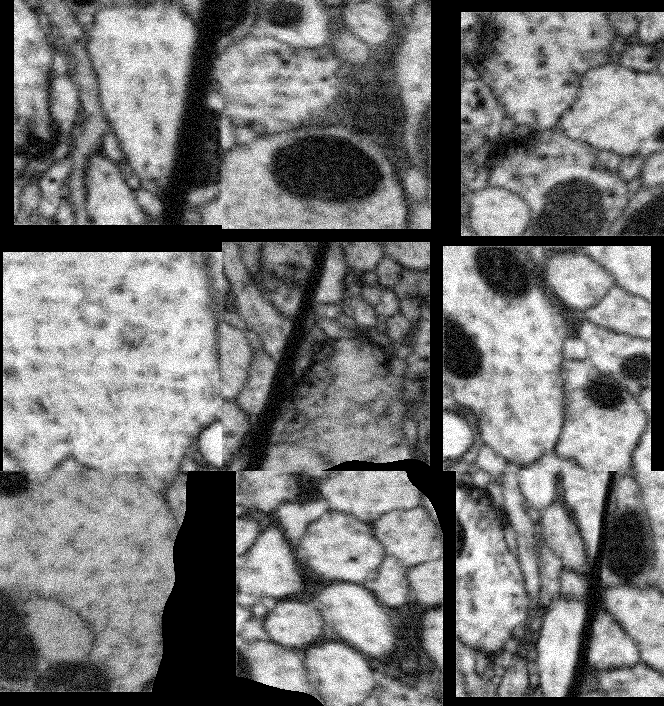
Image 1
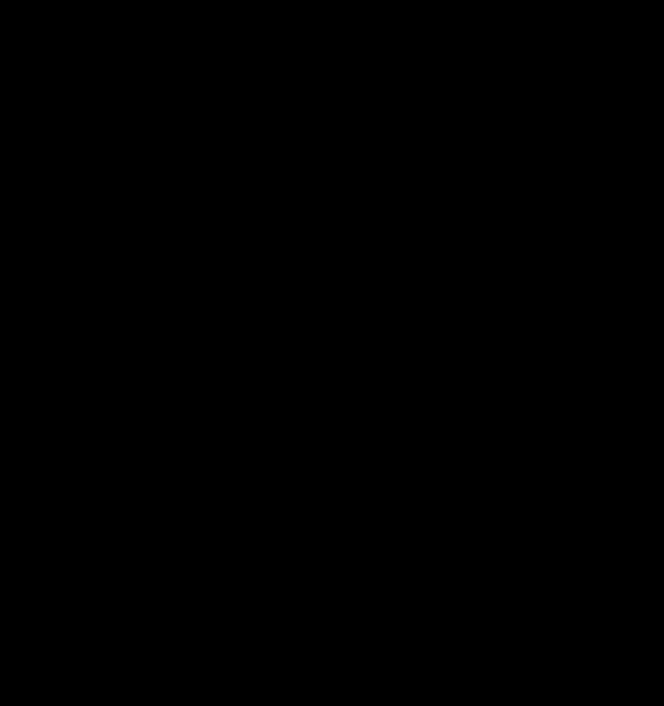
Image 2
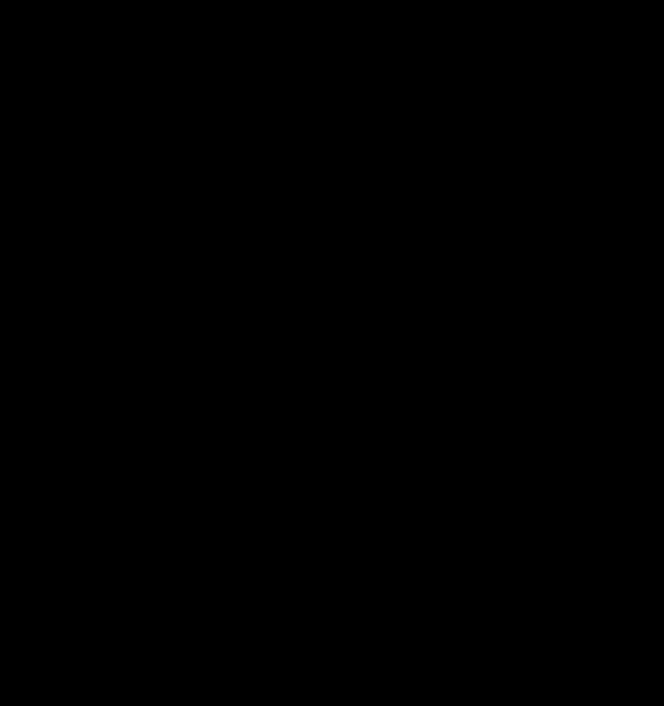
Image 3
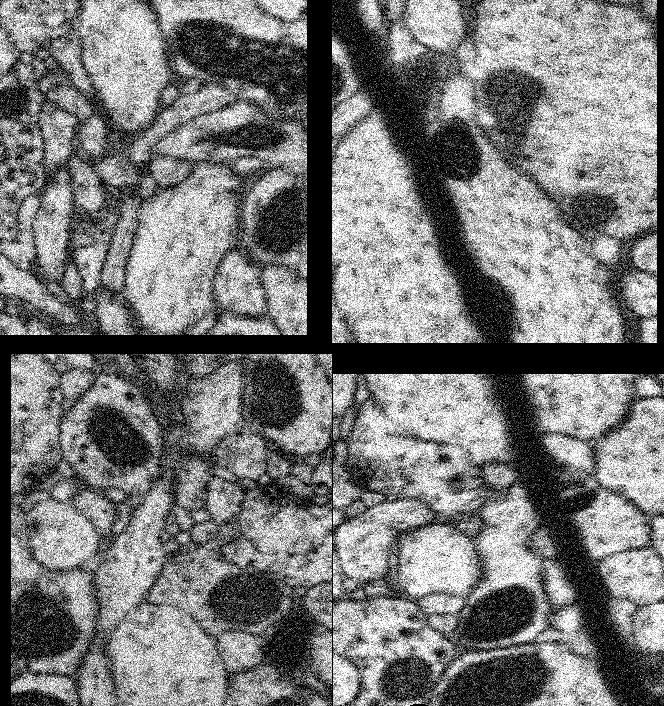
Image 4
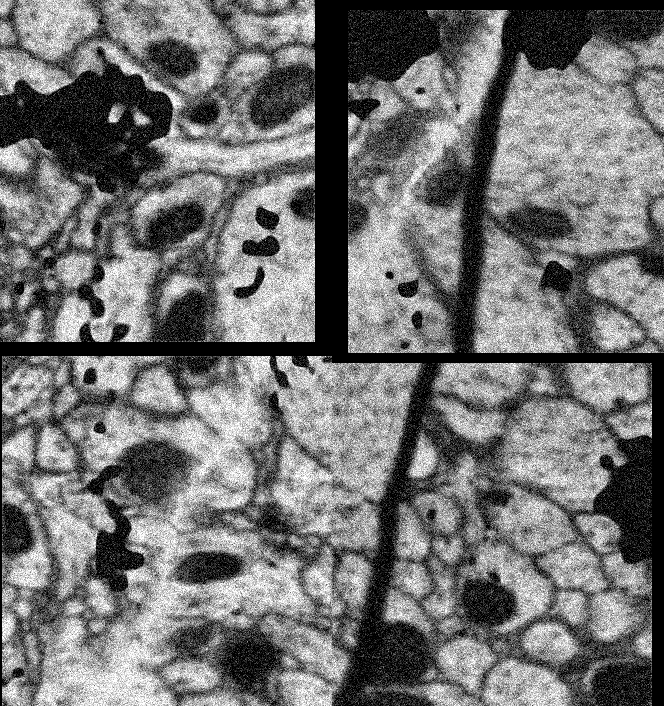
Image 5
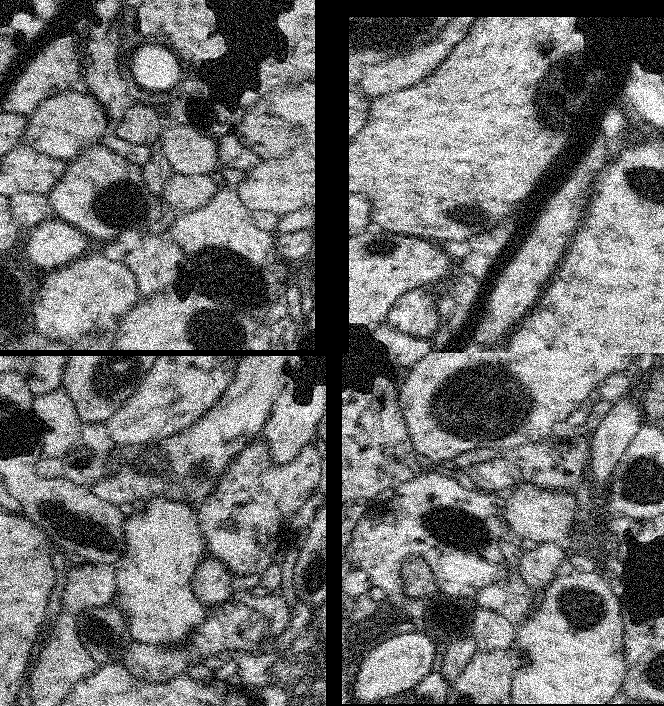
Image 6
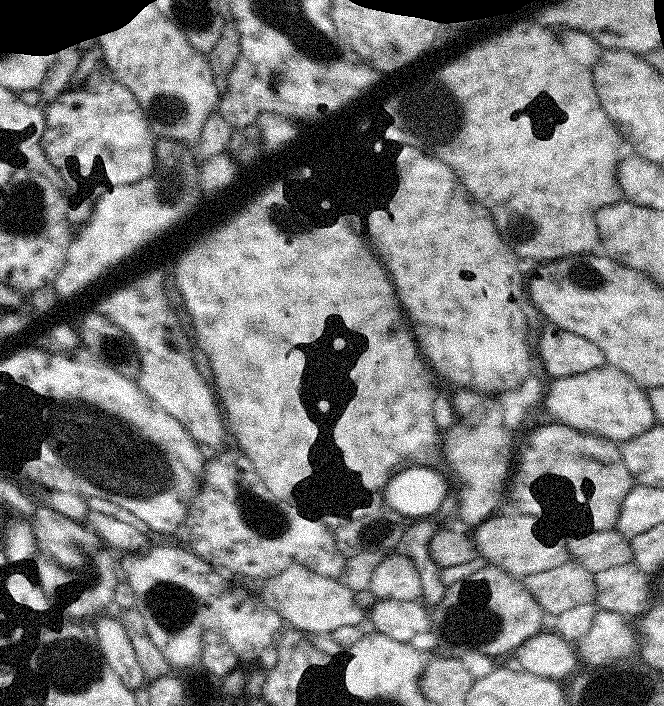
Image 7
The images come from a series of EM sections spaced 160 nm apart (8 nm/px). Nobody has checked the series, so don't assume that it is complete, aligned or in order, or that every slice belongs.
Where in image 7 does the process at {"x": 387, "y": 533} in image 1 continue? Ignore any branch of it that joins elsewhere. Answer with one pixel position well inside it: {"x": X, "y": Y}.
{"x": 565, "y": 587}

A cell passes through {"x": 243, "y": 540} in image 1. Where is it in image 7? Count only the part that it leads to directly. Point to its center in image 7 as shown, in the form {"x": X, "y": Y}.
{"x": 401, "y": 620}

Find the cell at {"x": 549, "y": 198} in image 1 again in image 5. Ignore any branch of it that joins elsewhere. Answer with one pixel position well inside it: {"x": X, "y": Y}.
{"x": 337, "y": 672}

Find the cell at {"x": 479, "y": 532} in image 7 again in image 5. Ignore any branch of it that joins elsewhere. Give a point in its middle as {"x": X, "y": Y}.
{"x": 534, "y": 526}

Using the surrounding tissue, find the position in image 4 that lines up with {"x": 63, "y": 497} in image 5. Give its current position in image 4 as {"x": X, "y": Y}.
{"x": 164, "y": 398}

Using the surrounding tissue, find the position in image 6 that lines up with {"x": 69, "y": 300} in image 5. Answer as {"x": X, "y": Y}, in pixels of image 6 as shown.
{"x": 200, "y": 628}

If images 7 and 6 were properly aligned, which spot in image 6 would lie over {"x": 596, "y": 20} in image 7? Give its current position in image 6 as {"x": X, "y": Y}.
{"x": 367, "y": 54}

